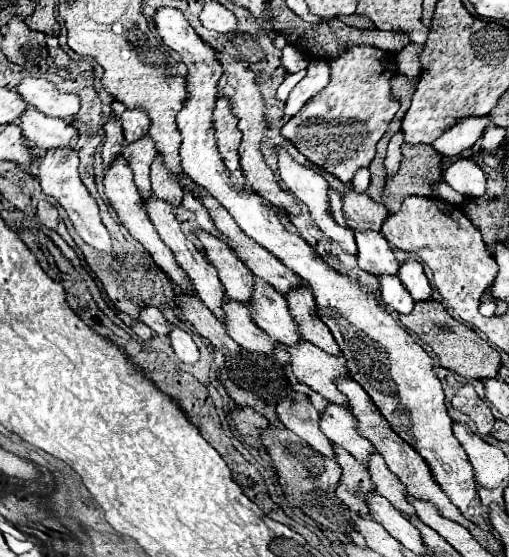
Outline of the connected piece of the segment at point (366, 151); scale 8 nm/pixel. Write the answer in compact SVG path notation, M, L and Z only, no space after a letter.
M364 44L344 48L338 56L324 56L324 60L330 64L330 84L322 92L318 92L314 98L310 98L302 106L302 110L282 126L280 132L312 164L334 174L340 182L352 184L356 170L368 168L368 164L374 160L376 144L384 136L388 124L392 122L394 114L400 108L398 102L390 94L390 78L396 72L396 60L394 60L392 52L384 52L380 48L372 48L372 46L364 46Z

